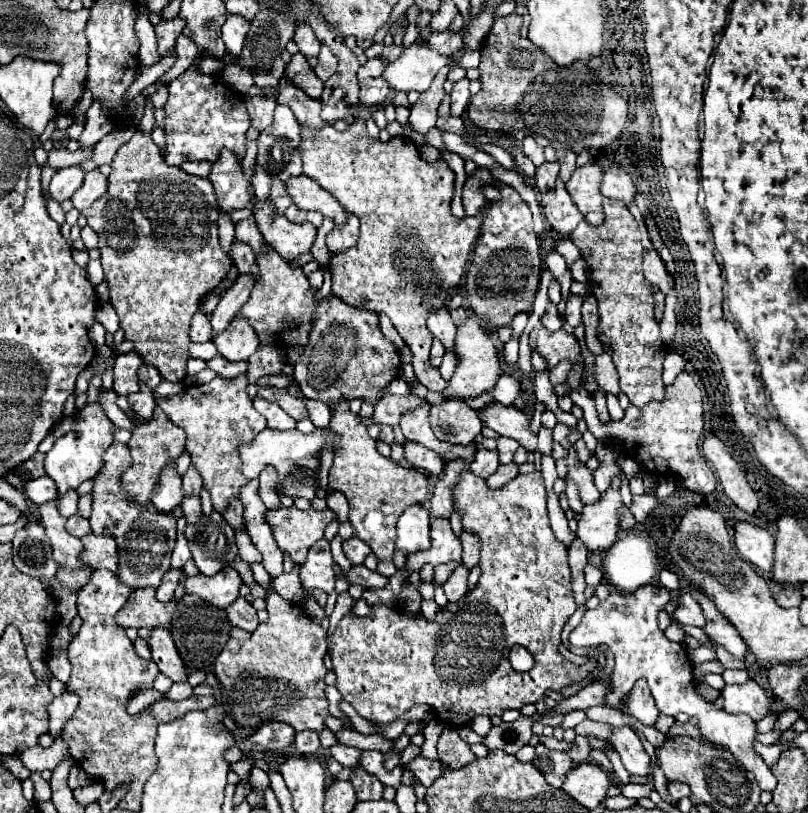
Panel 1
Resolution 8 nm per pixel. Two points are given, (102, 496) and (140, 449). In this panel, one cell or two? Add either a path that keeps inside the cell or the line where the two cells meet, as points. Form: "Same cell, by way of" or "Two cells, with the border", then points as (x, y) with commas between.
Two cells, with the border (127, 444), (133, 465), (125, 470), (121, 478), (122, 487), (135, 502), (146, 504), (150, 501)

